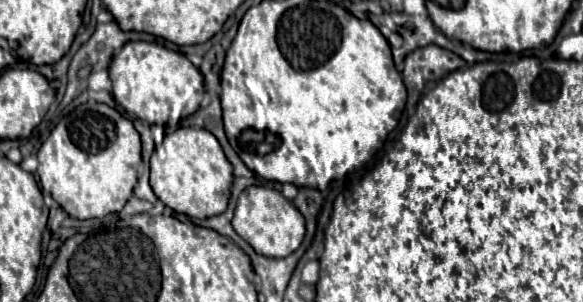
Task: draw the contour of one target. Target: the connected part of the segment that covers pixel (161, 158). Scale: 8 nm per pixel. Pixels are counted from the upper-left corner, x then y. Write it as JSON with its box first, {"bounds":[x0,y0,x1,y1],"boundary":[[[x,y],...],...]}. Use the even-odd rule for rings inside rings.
{"bounds":[150,128,232,218],"boundary":[[[178,128],[176,132],[168,134],[158,146],[150,158],[150,186],[154,194],[174,212],[186,214],[190,218],[210,218],[216,214],[222,214],[226,210],[228,198],[230,198],[230,186],[232,186],[232,164],[226,160],[220,142],[214,134],[202,128]]]}

